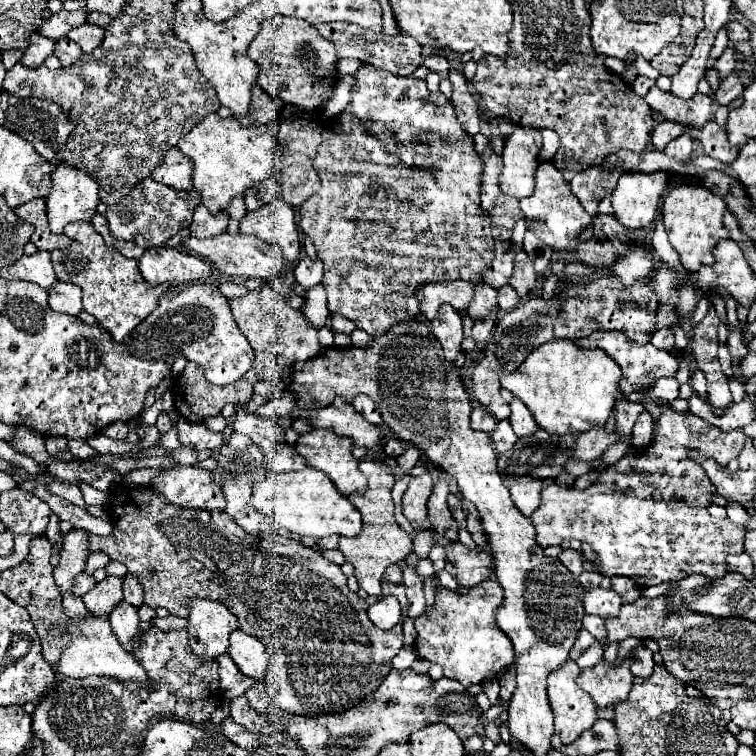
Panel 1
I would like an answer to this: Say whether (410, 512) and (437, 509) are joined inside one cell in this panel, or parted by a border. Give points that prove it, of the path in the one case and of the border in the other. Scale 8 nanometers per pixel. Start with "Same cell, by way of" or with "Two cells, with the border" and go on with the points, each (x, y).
Two cells, with the border (427, 520), (427, 503), (430, 499), (430, 496), (432, 495), (435, 486), (435, 480)

